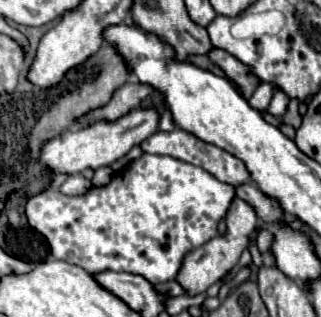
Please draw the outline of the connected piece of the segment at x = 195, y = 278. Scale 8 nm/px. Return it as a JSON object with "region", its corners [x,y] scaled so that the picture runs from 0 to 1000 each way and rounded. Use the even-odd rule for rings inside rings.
{"region":[[[729,628],[723,634],[723,653],[710,659],[710,678],[704,678],[704,710],[710,710],[710,729],[698,748],[667,748],[654,754],[648,767],[636,767],[636,779],[617,779],[611,792],[592,792],[579,811],[573,811],[573,830],[567,830],[567,849],[555,861],[555,886],[561,899],[579,912],[586,931],[617,931],[617,924],[636,924],[654,899],[667,899],[673,886],[685,886],[692,868],[704,868],[748,817],[754,792],[766,785],[773,773],[773,748],[791,735],[791,716],[804,703],[804,685],[798,672],[785,666],[785,653],[773,640],[760,640],[754,628]]]}

